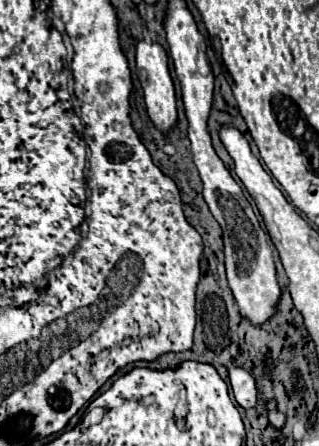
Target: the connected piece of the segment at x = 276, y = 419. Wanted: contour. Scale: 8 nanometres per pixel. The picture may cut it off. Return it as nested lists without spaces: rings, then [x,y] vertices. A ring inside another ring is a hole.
[[[268,400],[268,402],[266,402],[266,408],[268,408],[268,420],[270,420],[270,426],[276,428],[276,430],[282,430],[282,428],[284,428],[284,422],[286,422],[286,416],[284,416],[284,412],[278,410],[276,400]]]

